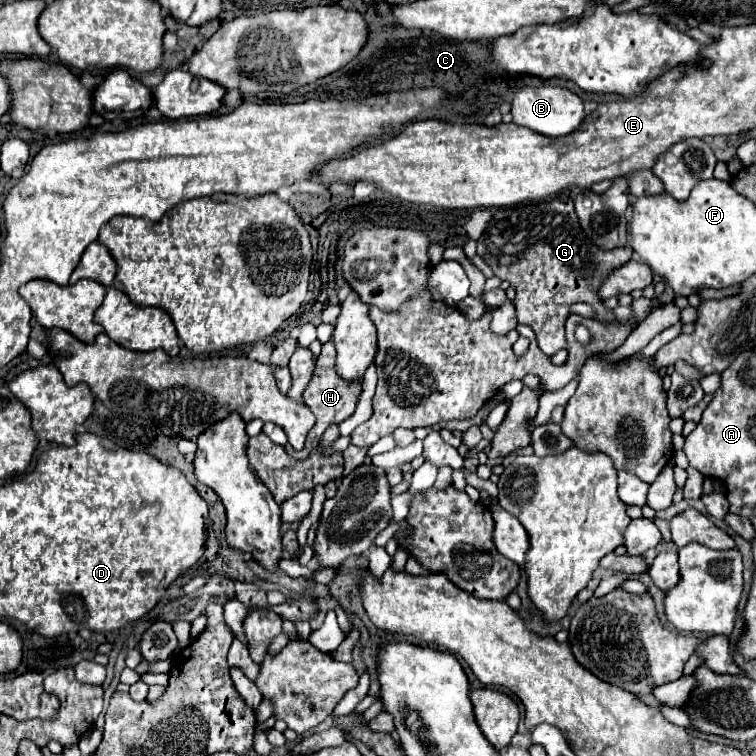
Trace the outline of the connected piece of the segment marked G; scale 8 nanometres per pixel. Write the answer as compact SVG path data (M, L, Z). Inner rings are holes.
M563 194L551 200L497 208L489 226L477 240L477 254L491 266L497 278L507 280L517 290L513 304L519 322L531 326L537 334L539 348L547 356L553 356L557 350L565 348L565 320L573 302L587 302L593 306L597 320L615 320L613 312L603 308L597 288L611 270L629 262L633 250L629 246L613 250L593 246L581 232L573 200Z

